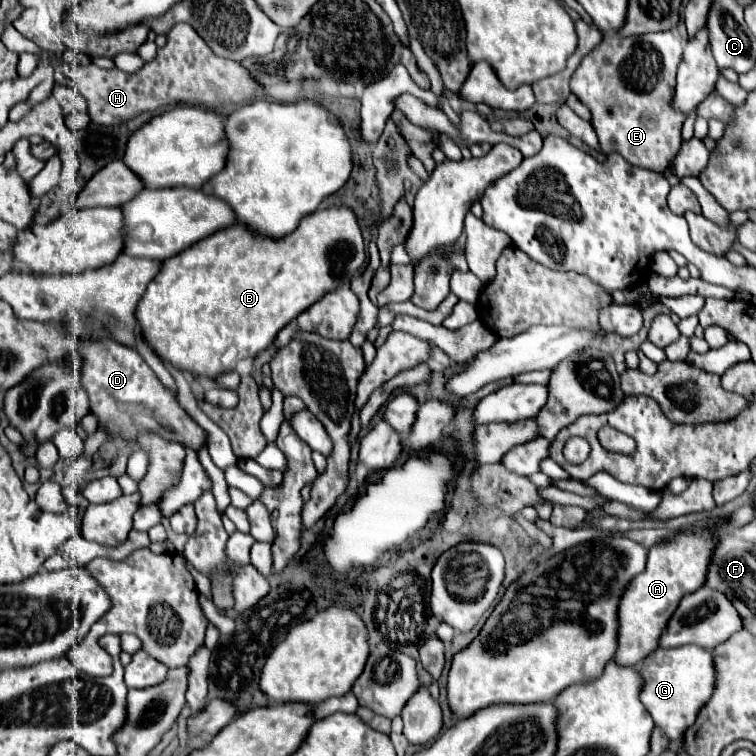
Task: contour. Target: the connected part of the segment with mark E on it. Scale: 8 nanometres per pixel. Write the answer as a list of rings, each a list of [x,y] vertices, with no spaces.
[[[669,29],[661,33],[647,33],[641,37],[621,37],[617,33],[605,33],[601,45],[597,45],[589,55],[583,57],[581,65],[571,77],[571,93],[589,107],[591,125],[599,137],[599,145],[605,155],[621,153],[631,165],[641,165],[657,173],[665,171],[667,163],[681,145],[681,125],[685,121],[685,115],[675,113],[669,107],[677,65],[681,63],[681,53],[683,39],[677,29]]]

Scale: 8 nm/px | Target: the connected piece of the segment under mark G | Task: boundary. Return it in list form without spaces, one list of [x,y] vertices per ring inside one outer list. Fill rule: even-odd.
[[[683,645],[677,649],[655,649],[637,669],[643,677],[641,687],[641,703],[649,711],[655,721],[655,727],[663,729],[670,739],[683,736],[685,729],[693,725],[699,709],[709,701],[715,683],[715,669],[711,661],[711,653],[697,645]]]

